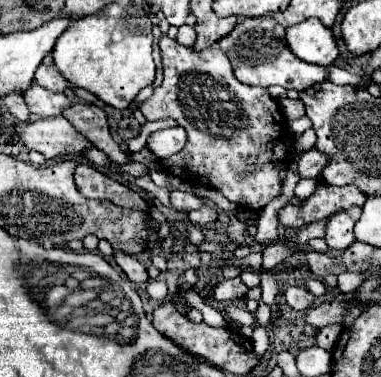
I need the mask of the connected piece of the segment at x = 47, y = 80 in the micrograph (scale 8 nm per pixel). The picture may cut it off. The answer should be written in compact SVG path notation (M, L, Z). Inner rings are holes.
M40 65L36 69L36 77L34 79L36 79L38 85L42 85L46 89L52 89L52 91L64 91L68 87L68 79L54 65L50 65L50 67Z

